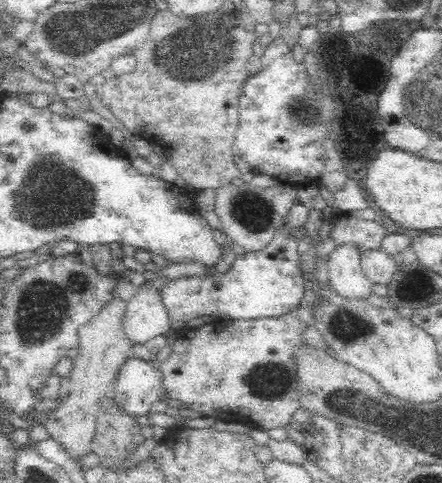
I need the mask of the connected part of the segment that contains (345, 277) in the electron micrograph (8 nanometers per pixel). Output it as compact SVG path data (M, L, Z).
M348 245L339 247L327 258L328 285L335 296L349 300L371 301L372 283L360 266L360 254Z

